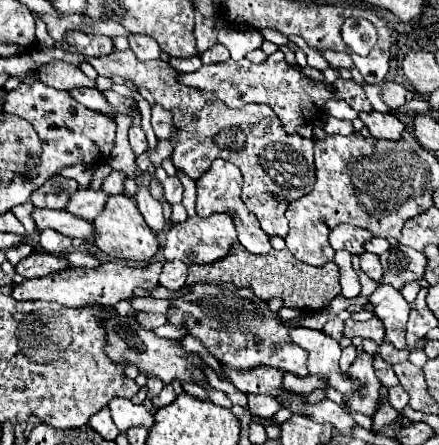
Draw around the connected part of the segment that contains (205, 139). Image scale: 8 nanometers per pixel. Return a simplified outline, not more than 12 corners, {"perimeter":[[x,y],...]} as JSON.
{"perimeter":[[132,50],[88,58],[174,114],[172,160],[194,180],[240,166],[268,236],[316,182],[314,140],[270,106],[228,108]]}

